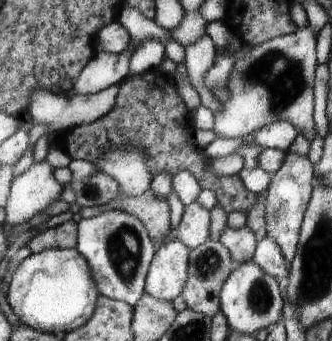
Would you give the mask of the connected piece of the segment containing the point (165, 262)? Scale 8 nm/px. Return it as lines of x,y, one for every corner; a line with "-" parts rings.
173,237
162,247
156,248
156,256
149,267
148,278
145,280
145,293
165,301
179,298
189,279
189,258
190,249
177,237

